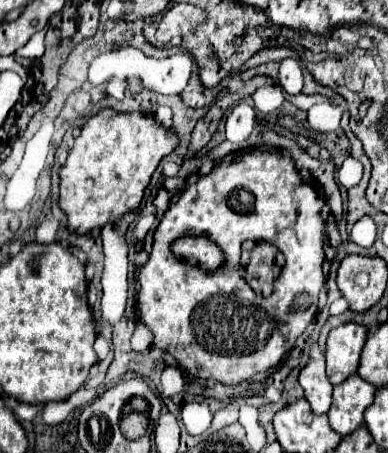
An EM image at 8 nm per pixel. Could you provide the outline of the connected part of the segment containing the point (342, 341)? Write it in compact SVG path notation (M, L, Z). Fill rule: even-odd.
M343 323L331 329L327 337L327 377L333 385L347 379L347 375L355 373L359 367L359 353L367 339L367 327L359 323Z

